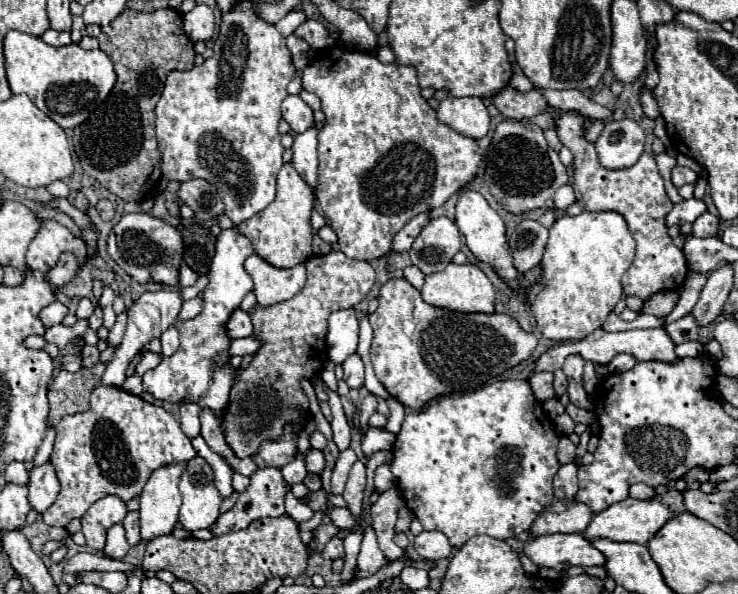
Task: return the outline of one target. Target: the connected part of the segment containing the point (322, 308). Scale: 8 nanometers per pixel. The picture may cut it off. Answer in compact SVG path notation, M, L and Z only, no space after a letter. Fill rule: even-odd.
M337 250L307 260L307 284L289 302L279 302L269 308L255 306L251 310L255 338L259 338L261 346L253 354L251 364L237 370L229 392L229 406L221 418L225 440L237 458L255 456L261 442L279 440L289 424L295 432L301 430L309 412L309 398L301 388L301 380L317 376L325 364L327 318L335 310L359 304L375 282L376 273L369 262L347 258Z

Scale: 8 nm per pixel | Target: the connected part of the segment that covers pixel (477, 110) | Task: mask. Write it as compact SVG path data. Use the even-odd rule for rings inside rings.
M447 96L437 108L437 116L441 122L451 126L459 134L465 134L475 140L487 136L491 128L491 116L483 100L477 96Z

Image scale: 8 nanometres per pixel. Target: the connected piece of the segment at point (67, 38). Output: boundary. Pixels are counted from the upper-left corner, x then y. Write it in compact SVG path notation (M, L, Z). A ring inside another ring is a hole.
M49 28L49 30L41 36L41 40L43 40L45 44L49 44L49 46L67 46L67 44L73 42L69 32L57 32L57 30L53 30L53 28Z

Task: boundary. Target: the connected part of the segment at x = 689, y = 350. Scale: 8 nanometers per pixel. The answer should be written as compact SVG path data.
M683 342L683 344L679 344L677 348L675 348L675 352L677 352L677 356L679 358L683 358L683 356L699 356L699 354L703 354L703 344L701 342Z

